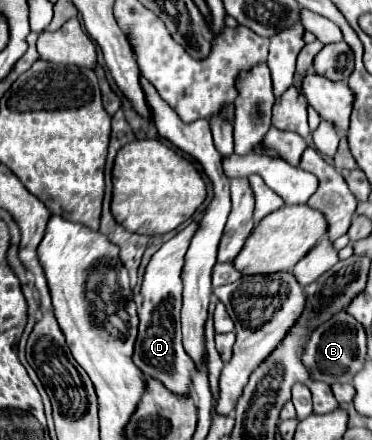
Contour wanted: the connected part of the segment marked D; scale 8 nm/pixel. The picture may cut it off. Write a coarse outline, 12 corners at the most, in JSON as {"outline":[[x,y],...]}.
{"outline":[[192,221],[152,255],[142,281],[134,363],[180,395],[190,359],[180,335]]}

